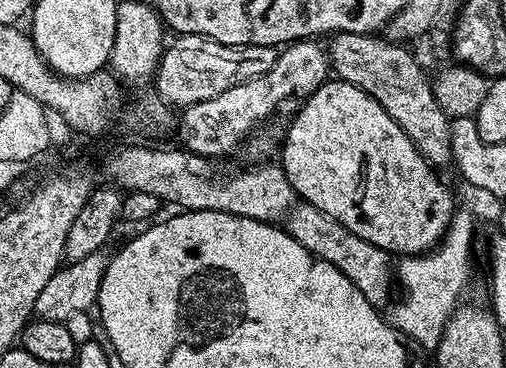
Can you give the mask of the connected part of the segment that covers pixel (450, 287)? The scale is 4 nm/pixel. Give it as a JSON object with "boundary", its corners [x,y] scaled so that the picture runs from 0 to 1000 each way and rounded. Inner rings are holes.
{"boundary":[[[899,573],[866,666],[822,696],[794,696],[783,717],[783,772],[794,807],[769,829],[767,875],[836,951],[864,948],[877,886],[897,851],[905,802],[929,761],[929,671],[937,663],[937,587]]]}

